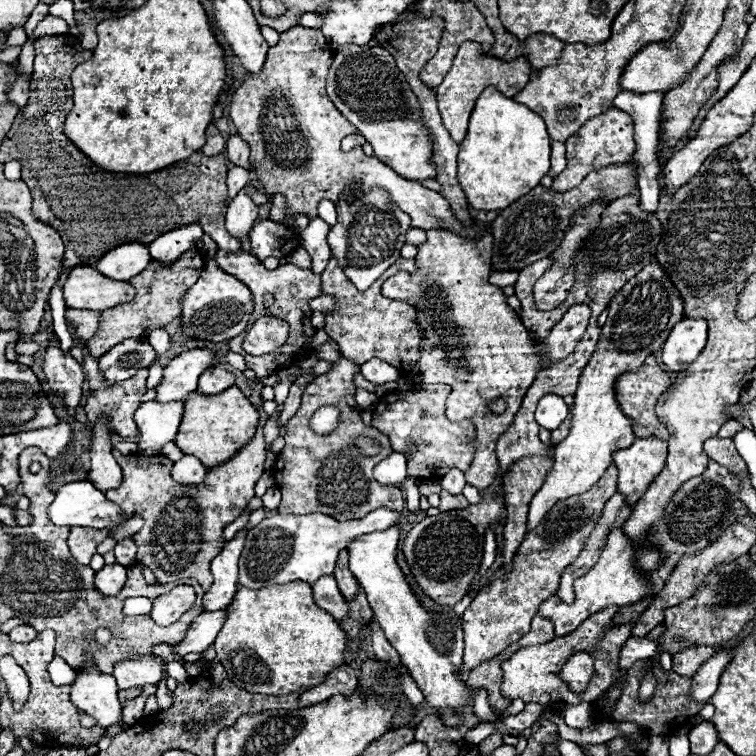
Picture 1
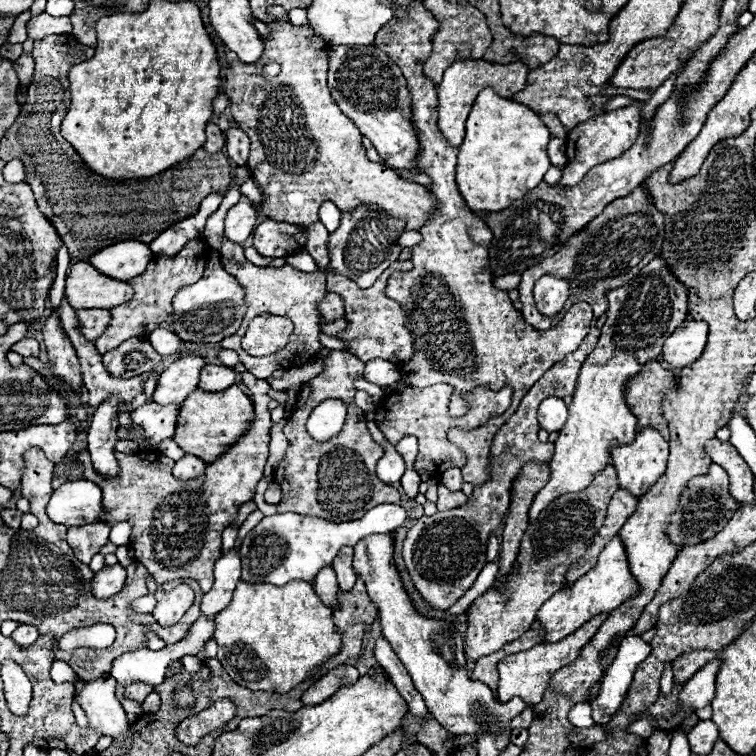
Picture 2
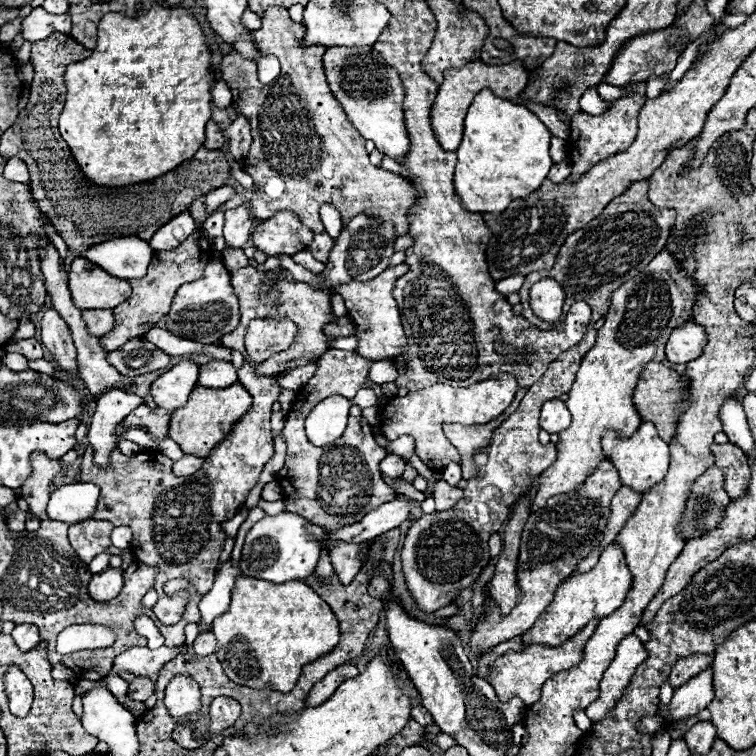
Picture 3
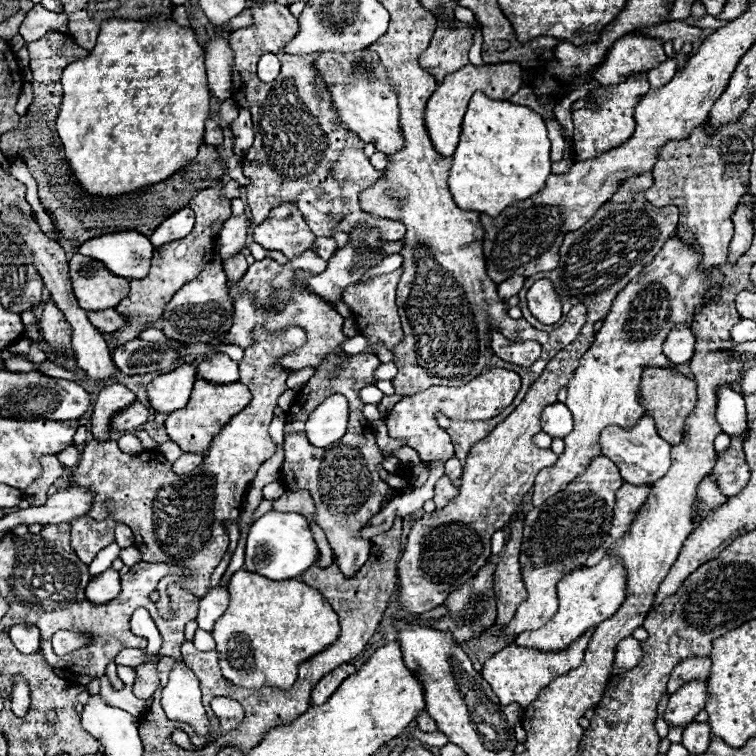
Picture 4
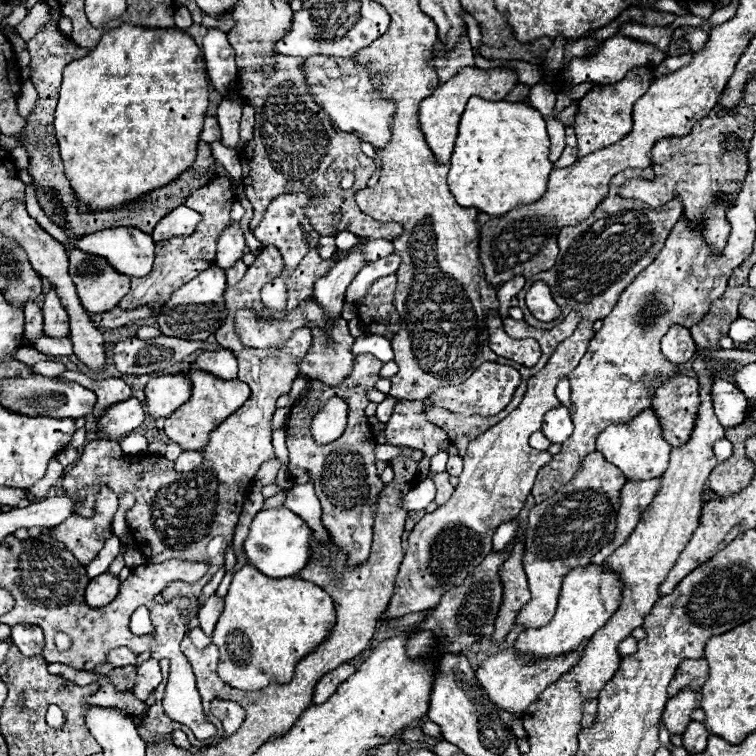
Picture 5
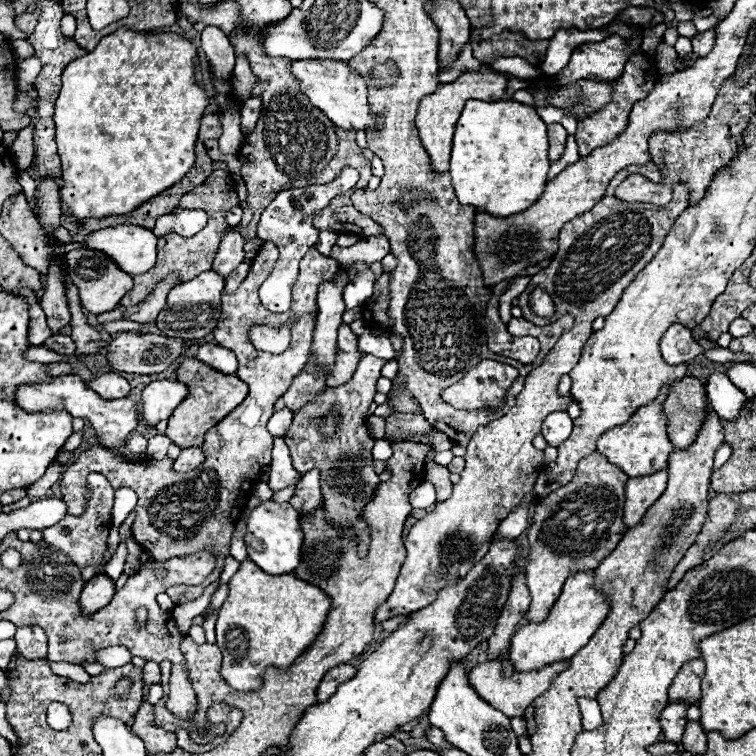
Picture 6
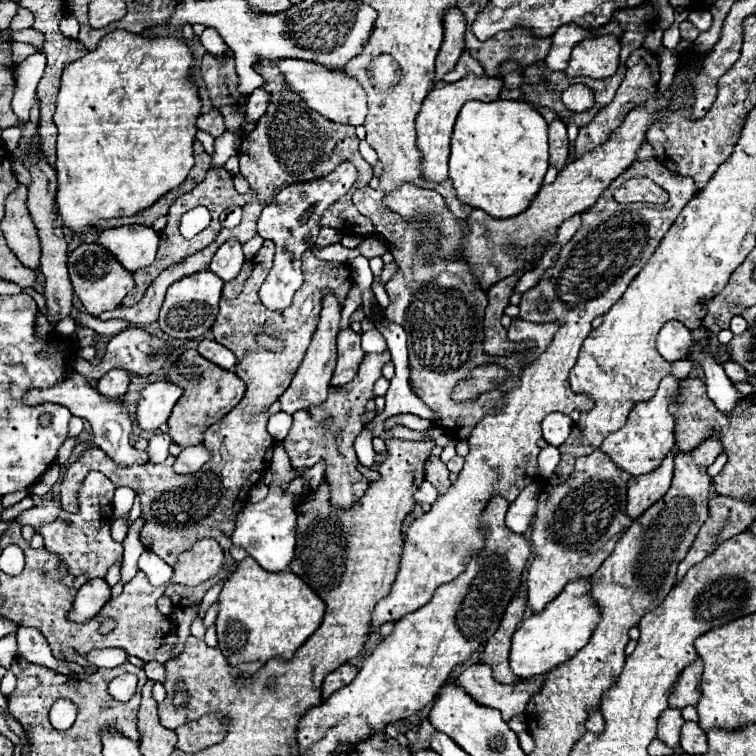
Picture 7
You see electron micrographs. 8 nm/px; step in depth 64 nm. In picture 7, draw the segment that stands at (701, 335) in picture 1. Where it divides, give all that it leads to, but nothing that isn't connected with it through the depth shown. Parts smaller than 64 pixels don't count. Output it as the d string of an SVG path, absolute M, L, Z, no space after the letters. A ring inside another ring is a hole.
M672 320L672 322L664 324L664 328L660 330L656 346L664 360L676 362L676 360L688 360L688 356L694 352L696 344L694 344L692 332L684 324Z

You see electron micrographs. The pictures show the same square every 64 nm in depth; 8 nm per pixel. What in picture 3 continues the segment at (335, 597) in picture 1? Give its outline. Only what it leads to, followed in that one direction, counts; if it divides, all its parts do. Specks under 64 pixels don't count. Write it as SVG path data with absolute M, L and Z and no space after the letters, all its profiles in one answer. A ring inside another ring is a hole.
M326 550L322 552L322 560L320 560L318 568L316 568L316 574L320 576L320 580L330 580L330 576L334 574L334 568L330 564L330 558L328 558L328 552Z

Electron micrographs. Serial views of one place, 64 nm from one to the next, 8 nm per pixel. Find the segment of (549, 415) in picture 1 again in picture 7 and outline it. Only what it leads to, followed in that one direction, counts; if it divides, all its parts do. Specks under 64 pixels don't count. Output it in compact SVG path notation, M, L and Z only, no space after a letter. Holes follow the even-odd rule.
M552 412L544 418L542 422L542 434L544 434L544 440L550 444L550 446L560 446L566 442L566 438L570 436L570 430L572 430L572 420L570 416L562 414L562 412Z

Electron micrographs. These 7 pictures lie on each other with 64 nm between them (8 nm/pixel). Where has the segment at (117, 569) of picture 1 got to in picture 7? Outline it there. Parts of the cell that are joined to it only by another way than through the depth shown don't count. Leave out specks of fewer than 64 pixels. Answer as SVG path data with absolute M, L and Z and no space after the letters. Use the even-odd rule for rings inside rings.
M104 578L88 580L76 594L74 608L70 610L68 618L74 622L88 622L92 620L104 604L110 600L110 586Z

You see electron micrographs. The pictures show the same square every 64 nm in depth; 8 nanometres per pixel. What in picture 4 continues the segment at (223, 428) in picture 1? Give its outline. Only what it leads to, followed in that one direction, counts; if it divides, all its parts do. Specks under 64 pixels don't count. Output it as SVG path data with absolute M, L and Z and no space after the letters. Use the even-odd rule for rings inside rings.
M196 380L192 396L186 404L186 408L172 412L166 422L164 428L170 436L172 442L176 442L182 452L196 452L196 454L204 454L208 444L214 440L216 434L220 434L220 428L232 420L232 416L236 416L236 412L242 412L246 406L250 404L250 392L244 384L236 382L236 384L210 384L204 380Z

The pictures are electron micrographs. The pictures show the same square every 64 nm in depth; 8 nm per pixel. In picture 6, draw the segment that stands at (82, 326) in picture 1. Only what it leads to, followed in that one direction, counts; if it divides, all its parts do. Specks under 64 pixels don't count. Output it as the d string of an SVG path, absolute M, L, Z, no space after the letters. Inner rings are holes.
M176 276L164 278L144 302L140 302L136 306L130 306L130 308L118 306L112 312L104 312L104 314L96 316L96 322L98 324L108 324L108 322L114 322L114 320L134 320L134 322L140 322L140 324L154 322L156 316L160 314L160 308L164 308L168 290L174 286L174 282L176 282Z

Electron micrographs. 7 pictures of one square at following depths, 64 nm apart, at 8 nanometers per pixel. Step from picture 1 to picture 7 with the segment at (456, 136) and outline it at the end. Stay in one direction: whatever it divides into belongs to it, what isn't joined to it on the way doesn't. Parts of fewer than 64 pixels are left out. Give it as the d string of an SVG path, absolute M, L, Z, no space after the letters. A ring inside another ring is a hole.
M466 74L462 80L452 82L452 84L442 84L434 88L422 102L422 108L416 116L416 132L418 132L418 148L422 152L422 170L428 180L446 180L448 178L448 156L450 156L450 136L452 128L456 122L456 116L460 108L468 100L482 100L482 102L494 102L498 100L502 90L502 78L492 78L492 76L476 76L476 74Z

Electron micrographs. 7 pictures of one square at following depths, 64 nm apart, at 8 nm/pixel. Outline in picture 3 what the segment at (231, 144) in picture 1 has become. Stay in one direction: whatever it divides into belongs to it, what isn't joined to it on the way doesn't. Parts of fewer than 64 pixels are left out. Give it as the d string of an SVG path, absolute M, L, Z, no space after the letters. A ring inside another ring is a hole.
M238 116L238 118L224 130L224 134L228 136L232 158L236 158L238 162L242 162L244 156L248 154L250 144L252 144L252 136L250 136L248 120L246 120L244 116Z

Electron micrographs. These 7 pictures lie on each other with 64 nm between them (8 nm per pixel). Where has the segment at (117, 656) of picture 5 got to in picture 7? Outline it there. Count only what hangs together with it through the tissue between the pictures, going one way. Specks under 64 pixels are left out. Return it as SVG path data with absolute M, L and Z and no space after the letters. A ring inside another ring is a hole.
M102 648L102 650L92 650L86 654L86 660L98 668L116 668L124 664L128 654L122 648Z

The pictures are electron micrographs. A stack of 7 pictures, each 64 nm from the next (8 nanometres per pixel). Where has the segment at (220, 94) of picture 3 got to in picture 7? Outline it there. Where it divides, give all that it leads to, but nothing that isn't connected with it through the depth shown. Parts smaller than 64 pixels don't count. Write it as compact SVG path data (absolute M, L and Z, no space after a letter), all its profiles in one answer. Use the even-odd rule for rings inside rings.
M206 28L206 30L200 34L200 42L204 44L206 52L208 52L208 54L214 54L216 58L224 58L226 52L228 52L228 46L226 46L226 42L222 40L222 36L220 36L216 30L212 30L212 28Z

